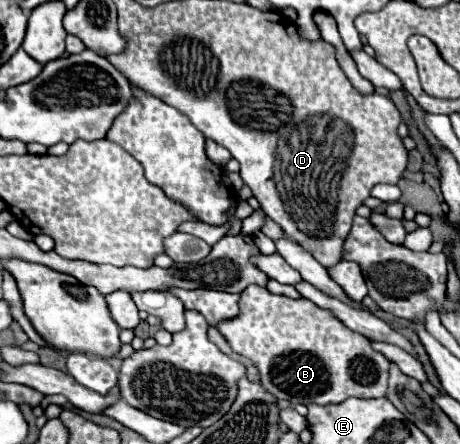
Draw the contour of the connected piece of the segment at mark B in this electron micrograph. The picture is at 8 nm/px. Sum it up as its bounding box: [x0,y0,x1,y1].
[216,285,390,405]

